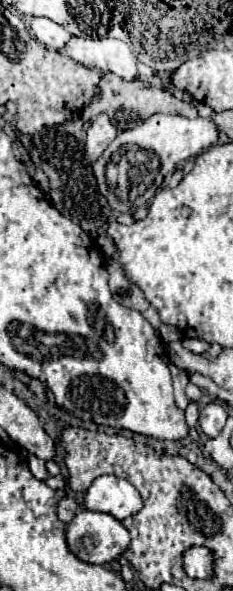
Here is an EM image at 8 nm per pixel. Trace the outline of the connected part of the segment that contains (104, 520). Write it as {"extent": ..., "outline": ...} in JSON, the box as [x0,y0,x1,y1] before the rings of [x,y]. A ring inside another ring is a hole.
{"extent":[67,509,131,565],"outline":[[[83,509],[67,525],[67,543],[81,561],[103,565],[127,551],[131,535],[113,515]]]}

